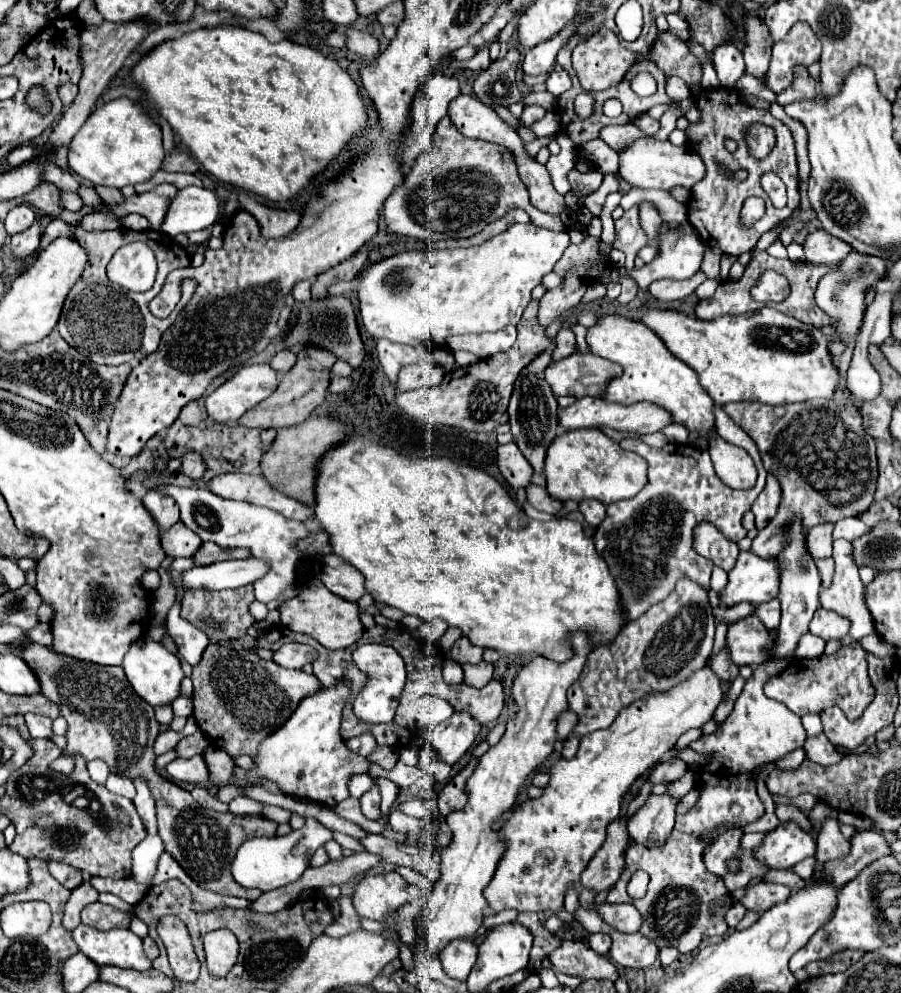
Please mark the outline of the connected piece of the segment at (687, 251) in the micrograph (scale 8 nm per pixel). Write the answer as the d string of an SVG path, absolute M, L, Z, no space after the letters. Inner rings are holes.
M689 222L681 224L681 226L673 226L673 228L663 228L663 232L655 238L657 240L657 256L653 262L649 262L645 268L635 268L627 272L625 268L620 267L619 271L623 276L630 276L637 280L637 284L641 288L649 286L653 280L659 280L659 278L675 278L675 280L685 280L685 278L691 278L699 266L701 266L701 260L703 260L703 252L705 252L705 246L701 242L701 238L697 238L697 230L693 230L693 226Z

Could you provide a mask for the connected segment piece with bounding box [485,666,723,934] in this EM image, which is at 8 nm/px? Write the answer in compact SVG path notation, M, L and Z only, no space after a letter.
M701 668L691 674L683 684L671 688L665 694L651 694L647 700L641 698L633 702L629 708L621 710L617 720L605 728L591 732L581 738L581 746L575 758L565 760L559 758L549 772L549 784L543 788L539 798L517 804L517 810L509 814L509 818L497 828L501 830L501 838L509 842L509 850L505 858L501 858L497 866L497 874L493 874L493 882L485 888L485 900L493 912L501 910L517 910L517 912L547 912L559 914L563 910L563 900L569 888L573 888L579 896L579 904L595 914L599 914L609 926L621 930L623 934L635 934L641 930L641 914L637 914L633 904L595 904L597 892L581 886L581 872L595 856L595 852L603 846L607 836L607 824L621 816L621 804L629 788L635 784L639 776L643 776L653 764L657 764L665 752L669 752L677 738L689 728L701 728L721 704L721 678L711 674L711 668Z

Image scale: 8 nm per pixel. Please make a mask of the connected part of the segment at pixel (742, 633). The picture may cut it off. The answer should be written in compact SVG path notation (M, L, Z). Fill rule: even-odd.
M755 614L729 624L725 646L727 646L731 662L737 666L743 666L743 664L757 666L759 662L765 660L763 650L771 644L773 644L773 640L771 640L767 628Z

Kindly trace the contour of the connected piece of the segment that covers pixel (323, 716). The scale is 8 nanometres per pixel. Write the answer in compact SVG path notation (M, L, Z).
M339 680L333 688L323 688L301 700L285 726L261 742L259 756L255 758L257 770L247 772L247 780L257 784L263 776L277 782L285 794L321 802L329 808L349 798L347 778L351 774L367 774L369 771L369 761L349 750L340 735L342 710L349 694L351 684Z

